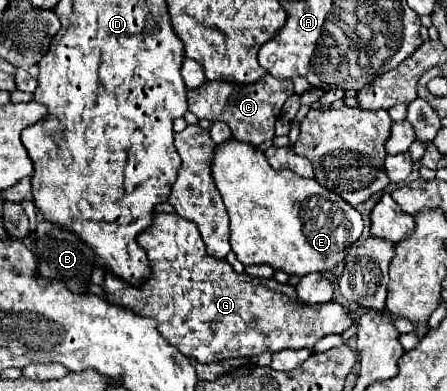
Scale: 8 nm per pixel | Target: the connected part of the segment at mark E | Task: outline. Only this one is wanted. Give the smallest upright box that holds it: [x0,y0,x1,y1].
[213,140,363,276]

